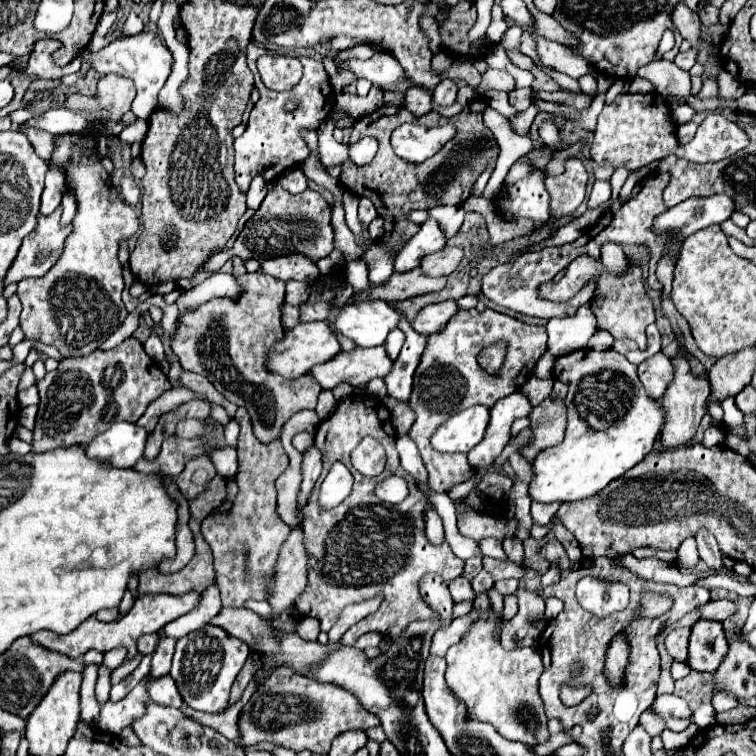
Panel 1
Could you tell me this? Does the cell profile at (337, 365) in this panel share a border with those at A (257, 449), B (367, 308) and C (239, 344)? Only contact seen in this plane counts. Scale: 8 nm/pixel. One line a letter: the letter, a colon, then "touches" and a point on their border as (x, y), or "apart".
A: apart
B: touches (369, 347)
C: touches (315, 381)

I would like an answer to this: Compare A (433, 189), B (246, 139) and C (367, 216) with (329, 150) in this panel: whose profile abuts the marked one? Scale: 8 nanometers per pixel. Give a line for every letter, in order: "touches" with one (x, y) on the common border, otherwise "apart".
A: touches (338, 165)
B: touches (322, 123)
C: apart

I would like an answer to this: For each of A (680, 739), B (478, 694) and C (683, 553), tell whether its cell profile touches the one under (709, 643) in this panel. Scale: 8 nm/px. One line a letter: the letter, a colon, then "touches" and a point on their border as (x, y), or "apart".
A: apart
B: apart
C: apart

